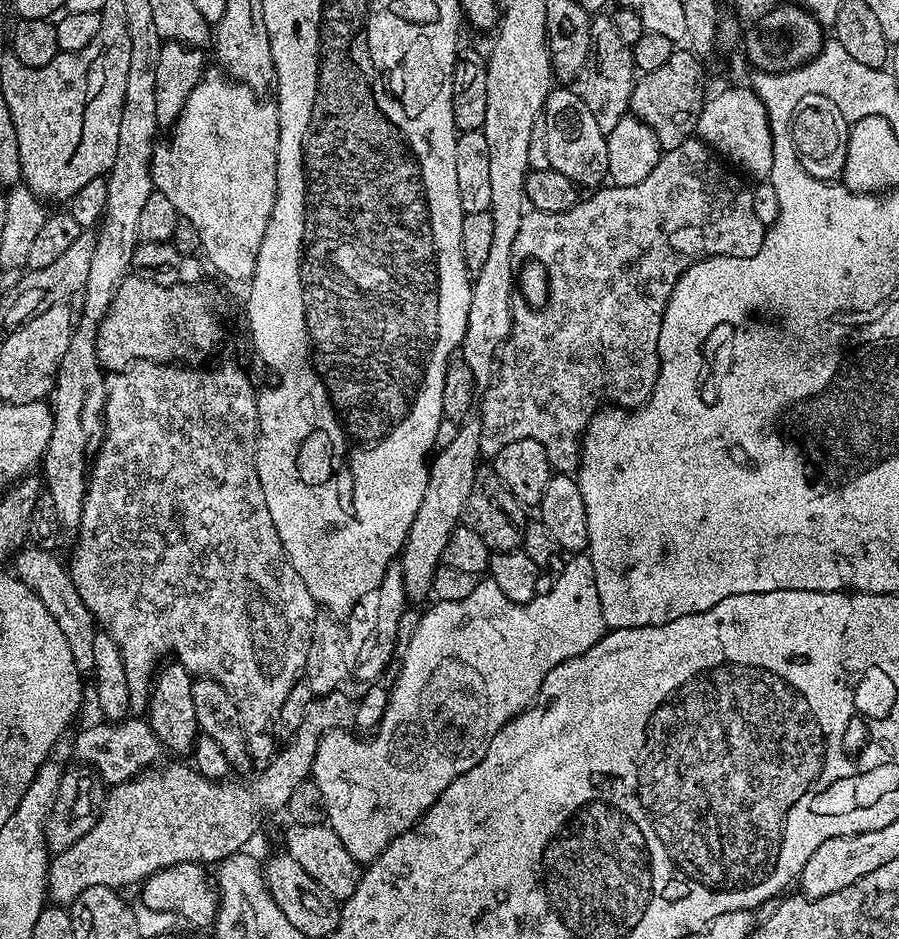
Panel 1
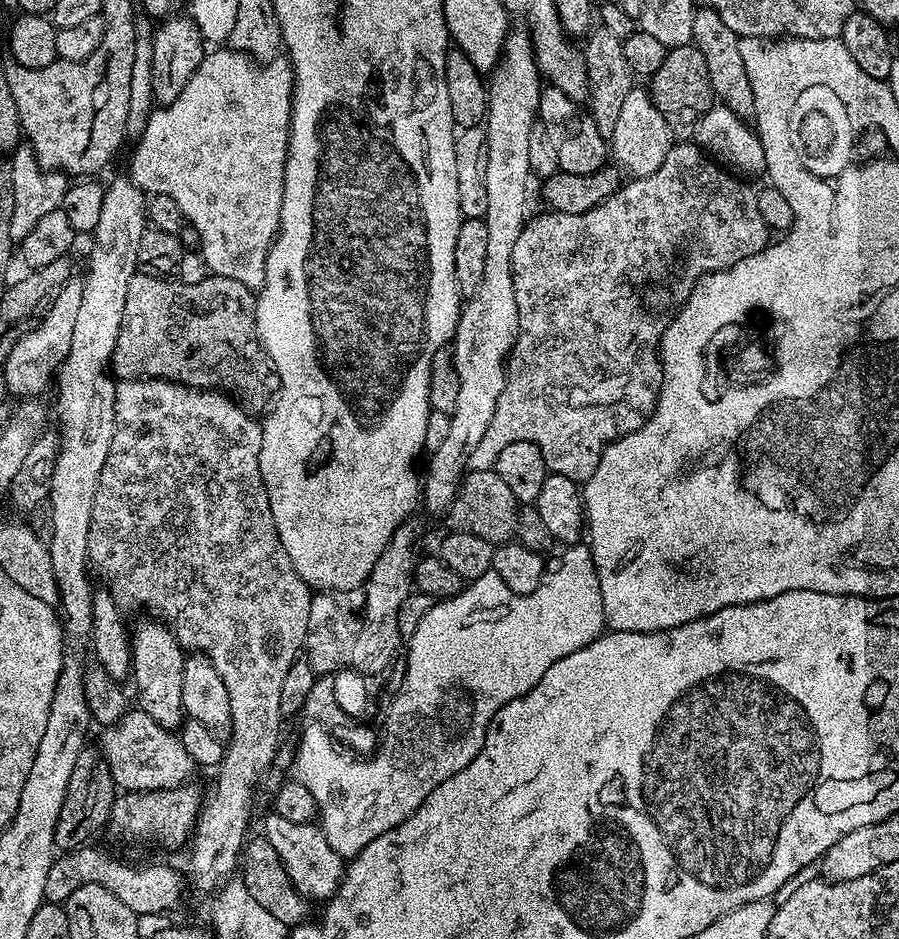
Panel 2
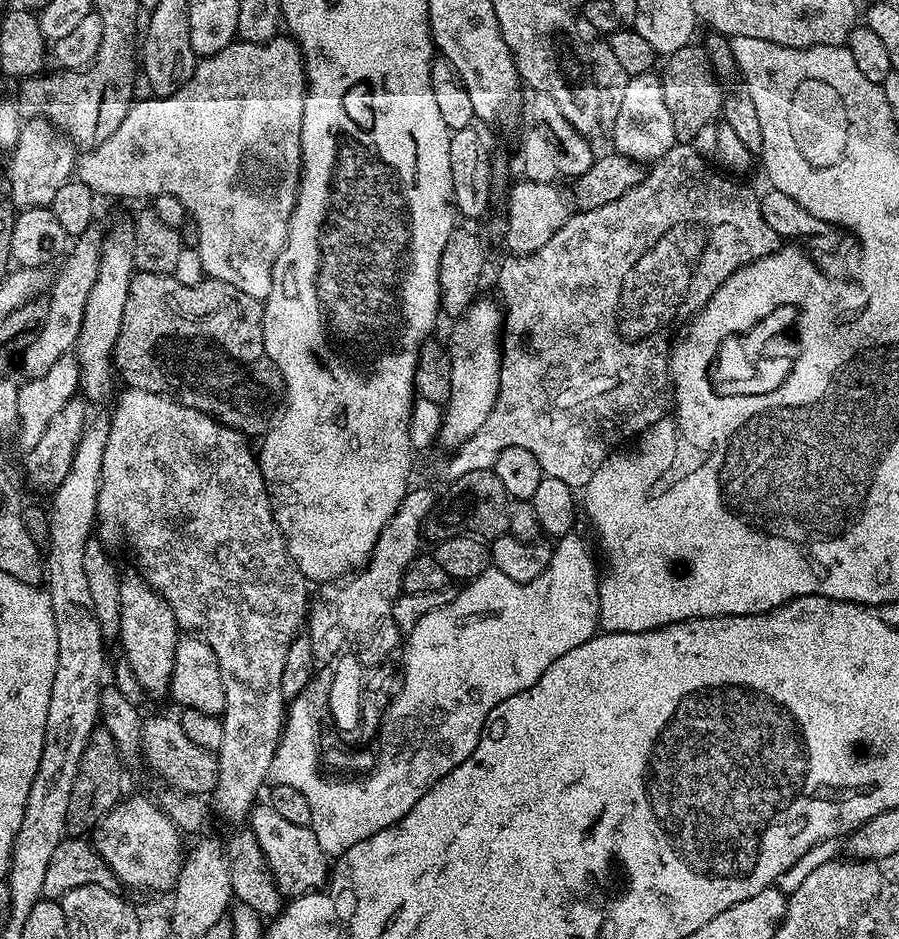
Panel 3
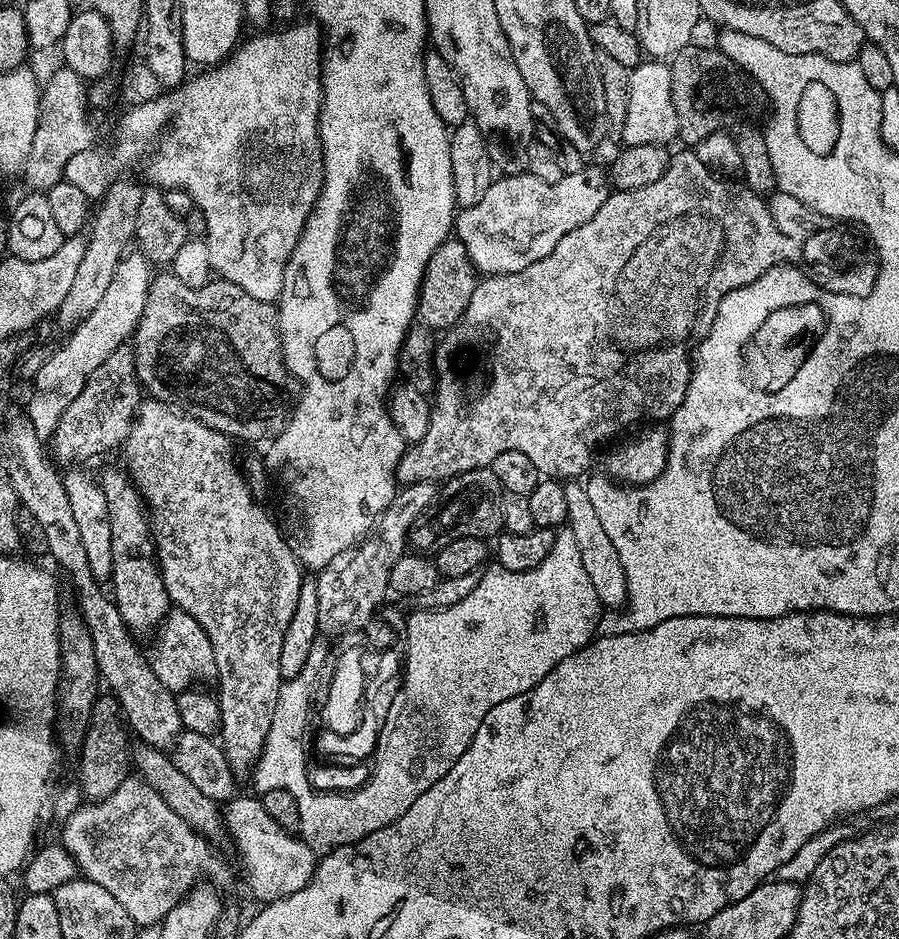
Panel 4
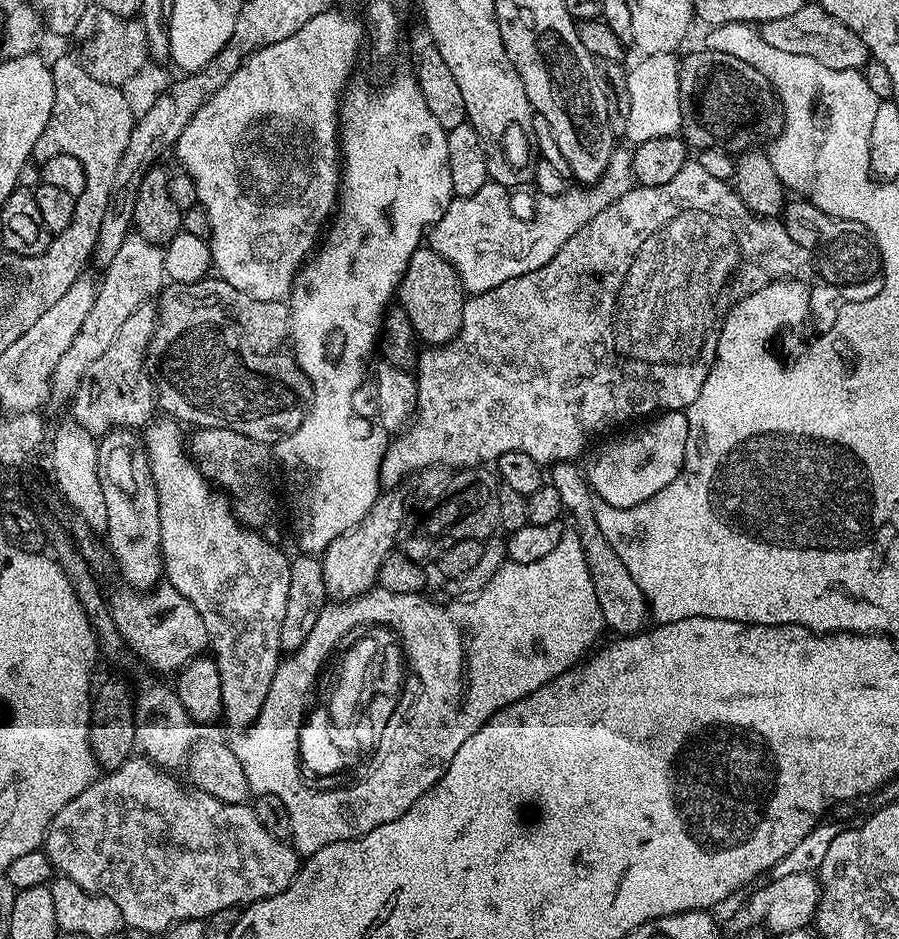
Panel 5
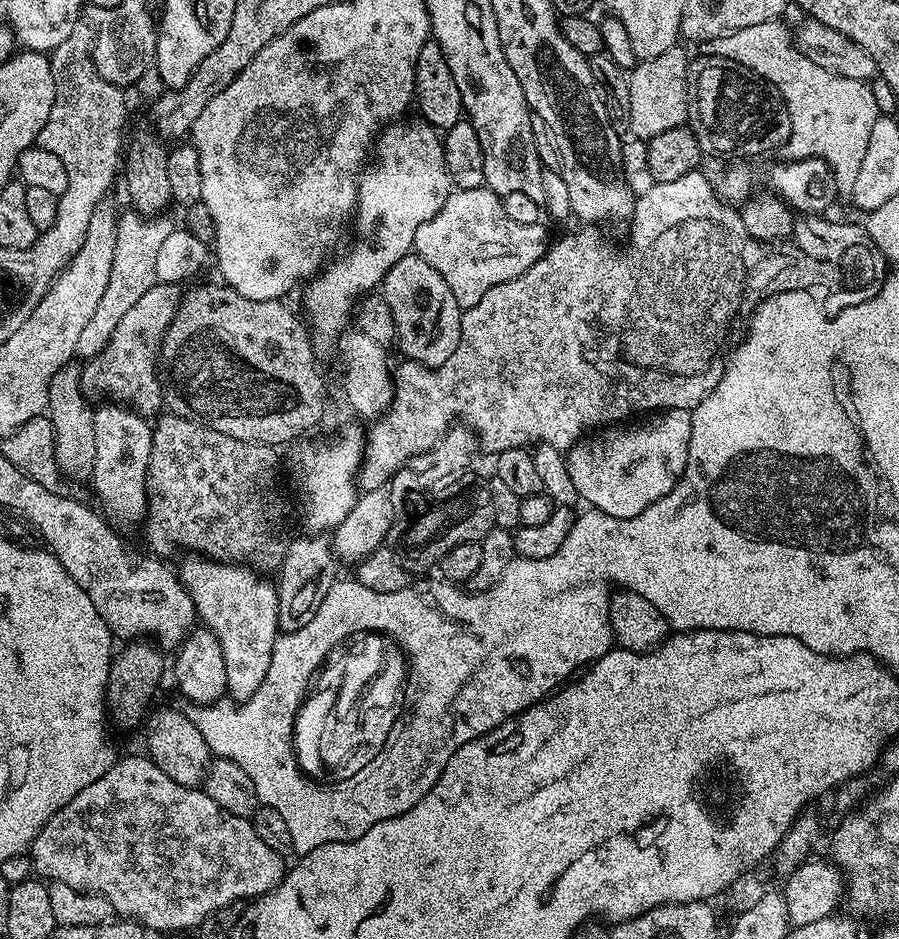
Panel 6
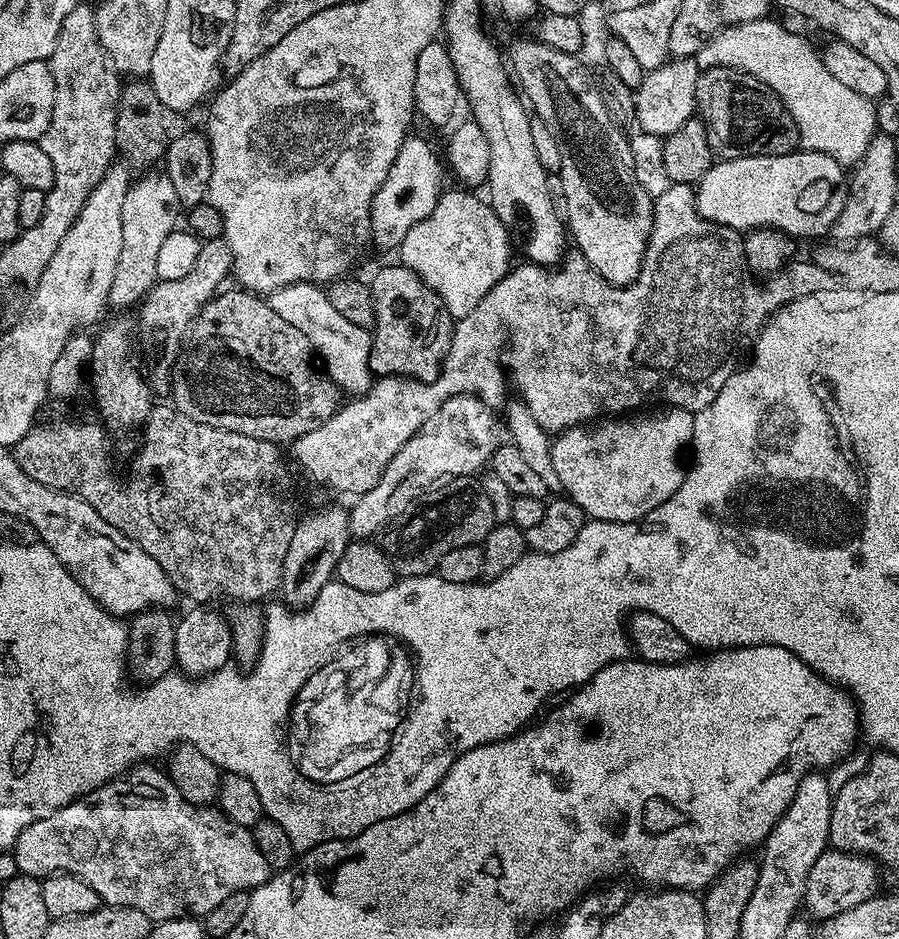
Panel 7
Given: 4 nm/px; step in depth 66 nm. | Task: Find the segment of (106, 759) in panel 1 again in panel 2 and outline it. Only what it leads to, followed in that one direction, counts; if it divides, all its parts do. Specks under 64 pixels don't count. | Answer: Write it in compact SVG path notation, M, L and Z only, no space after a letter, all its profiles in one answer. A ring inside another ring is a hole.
M129 710L117 724L109 724L98 741L100 752L110 766L110 774L114 778L117 789L124 792L153 792L159 788L181 788L183 784L193 779L192 771L197 771L198 765L194 758L186 752L186 746L182 746L179 735L171 728L158 726L150 714L139 710Z

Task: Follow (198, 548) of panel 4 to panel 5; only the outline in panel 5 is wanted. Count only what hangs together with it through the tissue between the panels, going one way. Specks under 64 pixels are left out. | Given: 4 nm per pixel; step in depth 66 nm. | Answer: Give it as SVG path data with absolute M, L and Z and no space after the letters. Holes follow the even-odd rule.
M171 418L163 419L149 423L142 439L158 490L164 576L167 583L172 584L182 598L189 600L198 614L202 614L202 622L206 622L208 631L210 652L222 678L223 719L229 720L236 730L244 730L258 718L282 659L282 618L286 618L286 601L290 595L292 560L286 553L279 552L266 537L259 536L259 531L242 523L231 499L213 487L208 477L200 471L197 461L189 453L189 457L184 453L186 436L180 433L181 425Z

